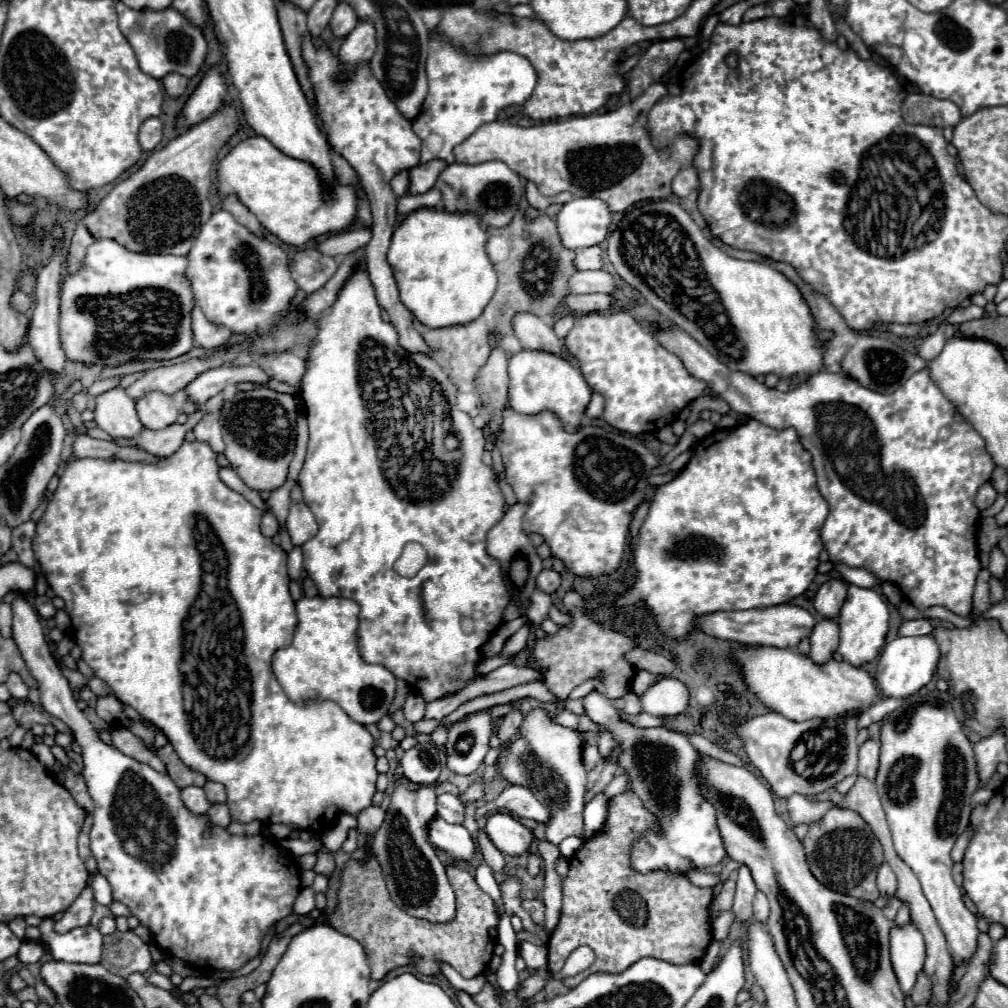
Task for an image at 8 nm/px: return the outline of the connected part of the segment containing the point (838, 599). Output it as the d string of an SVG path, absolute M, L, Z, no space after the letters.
M832 579L818 589L818 593L814 597L814 607L822 619L836 619L840 615L844 599L846 599L844 581Z

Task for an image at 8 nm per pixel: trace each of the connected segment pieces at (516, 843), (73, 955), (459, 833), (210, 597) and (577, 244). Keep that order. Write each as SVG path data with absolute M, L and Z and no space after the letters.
M506 813L492 815L484 831L490 837L490 841L496 845L496 849L510 857L526 855L534 839L530 829L526 829L522 823L518 823L512 815L506 815Z
M52 919L40 923L42 943L50 947L50 953L58 961L66 963L100 963L102 955L102 935L96 927L84 925L76 927L64 935L54 933Z
M436 817L432 821L432 845L446 851L450 857L454 857L460 863L470 863L474 857L478 857L478 845L462 825L450 825L444 819Z
M184 441L184 445L182 445L174 455L162 459L162 461L156 463L156 465L128 463L128 461L120 461L120 459L116 459L116 461L104 461L104 459L76 459L76 461L68 463L66 469L64 469L64 473L62 473L62 477L60 477L60 485L58 485L58 489L54 491L52 499L48 501L46 513L44 513L42 521L40 521L38 527L36 527L34 555L36 555L36 559L40 561L42 571L46 573L48 585L50 585L52 591L54 591L60 599L64 599L64 603L66 603L66 613L68 613L70 619L72 619L74 639L76 639L78 647L82 649L82 659L92 667L92 671L94 671L96 677L100 677L102 681L106 681L106 683L112 687L114 695L116 695L122 703L134 707L146 721L152 721L158 729L164 731L164 735L168 737L168 741L170 741L172 747L176 749L178 757L180 757L190 769L202 773L208 781L216 781L216 783L222 783L222 785L226 787L226 793L228 793L228 807L230 807L232 821L250 823L250 821L256 819L256 821L262 821L262 823L284 823L284 825L290 827L292 831L318 829L318 827L322 829L326 823L330 823L330 821L324 817L326 811L350 813L350 815L358 817L360 811L364 811L366 807L372 805L372 797L374 797L374 793L376 793L376 779L378 779L378 771L376 771L376 759L378 759L378 757L376 757L376 753L374 753L376 741L374 741L374 737L370 735L370 731L368 731L364 725L352 721L336 703L332 703L332 701L328 703L328 701L326 701L326 703L310 703L308 707L298 707L298 705L294 705L294 703L286 697L286 693L284 693L282 687L278 685L278 681L276 681L276 677L274 677L274 671L272 671L272 657L274 657L274 653L276 653L278 649L288 647L290 641L292 641L292 633L294 633L294 629L296 629L296 607L294 607L294 601L292 601L292 597L290 597L290 593L288 593L288 583L290 583L288 565L286 565L288 555L286 555L286 551L284 551L280 545L276 545L272 539L266 539L266 537L260 533L260 521L262 521L262 511L260 511L258 507L254 507L252 503L248 503L244 495L240 495L240 493L232 491L230 487L226 487L226 485L222 483L222 479L218 477L216 453L212 453L212 449L208 449L208 445L204 445L204 443L200 443L200 441L194 441L194 443Z
M580 197L562 207L556 217L558 233L568 249L600 245L610 233L612 211L596 197Z

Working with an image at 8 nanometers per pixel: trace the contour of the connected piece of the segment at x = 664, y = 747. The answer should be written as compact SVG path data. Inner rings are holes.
M598 691L584 697L584 707L586 715L604 727L616 741L618 769L628 775L630 791L658 821L658 829L648 829L634 839L630 847L630 867L638 873L668 871L686 875L692 869L716 867L722 863L728 853L716 825L716 809L702 795L702 753L690 743L690 735L666 727L636 727L618 717L612 703Z

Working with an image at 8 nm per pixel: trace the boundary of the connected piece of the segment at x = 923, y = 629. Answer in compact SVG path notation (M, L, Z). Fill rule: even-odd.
M912 619L900 627L900 635L930 635L934 629L930 619Z

